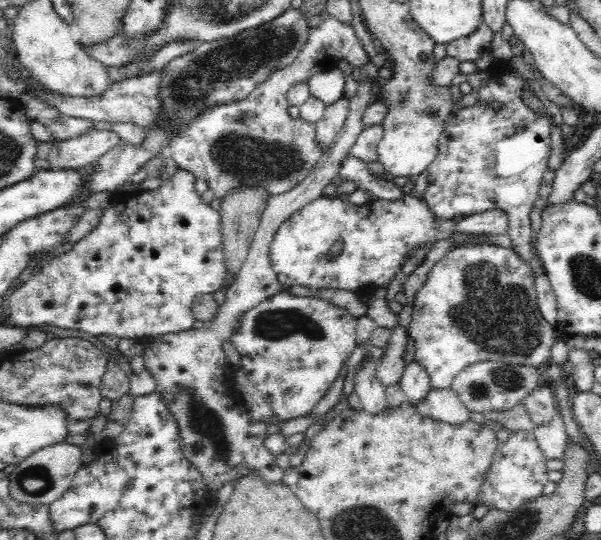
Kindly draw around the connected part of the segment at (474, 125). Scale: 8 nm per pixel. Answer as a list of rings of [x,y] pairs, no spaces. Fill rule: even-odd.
[[[498,64],[496,69],[490,70],[490,80],[488,84],[478,93],[479,102],[473,106],[467,106],[461,108],[458,112],[454,114],[454,117],[448,122],[447,127],[443,130],[441,134],[441,138],[438,144],[438,154],[435,158],[434,162],[430,163],[430,166],[427,167],[427,173],[429,173],[428,178],[428,187],[422,196],[422,198],[429,204],[431,211],[435,213],[435,216],[443,219],[453,219],[457,215],[470,216],[475,212],[482,212],[488,209],[502,209],[507,215],[507,226],[505,227],[505,231],[507,232],[509,239],[511,240],[510,248],[514,251],[514,254],[518,256],[519,259],[522,259],[524,263],[528,265],[529,271],[532,275],[532,286],[535,290],[535,295],[537,296],[537,307],[539,313],[543,316],[543,319],[553,326],[555,329],[557,328],[556,321],[558,318],[558,301],[556,295],[554,294],[553,288],[549,283],[548,277],[544,272],[543,266],[540,264],[538,257],[536,256],[535,250],[532,248],[532,233],[533,229],[531,228],[531,219],[529,218],[529,214],[531,213],[531,208],[533,207],[533,202],[539,196],[537,195],[537,191],[539,189],[539,185],[541,183],[541,179],[543,177],[543,172],[545,171],[545,167],[548,166],[549,157],[551,153],[550,147],[550,134],[549,134],[549,120],[547,118],[543,118],[542,116],[537,116],[535,112],[527,108],[525,104],[523,104],[523,100],[521,100],[521,90],[523,87],[526,87],[526,84],[521,78],[512,78],[509,75],[518,75],[516,73],[508,73],[507,66],[505,64]],[[487,101],[499,101],[499,103],[503,103],[504,108],[500,112],[493,112],[493,110],[487,108],[485,103]]]

